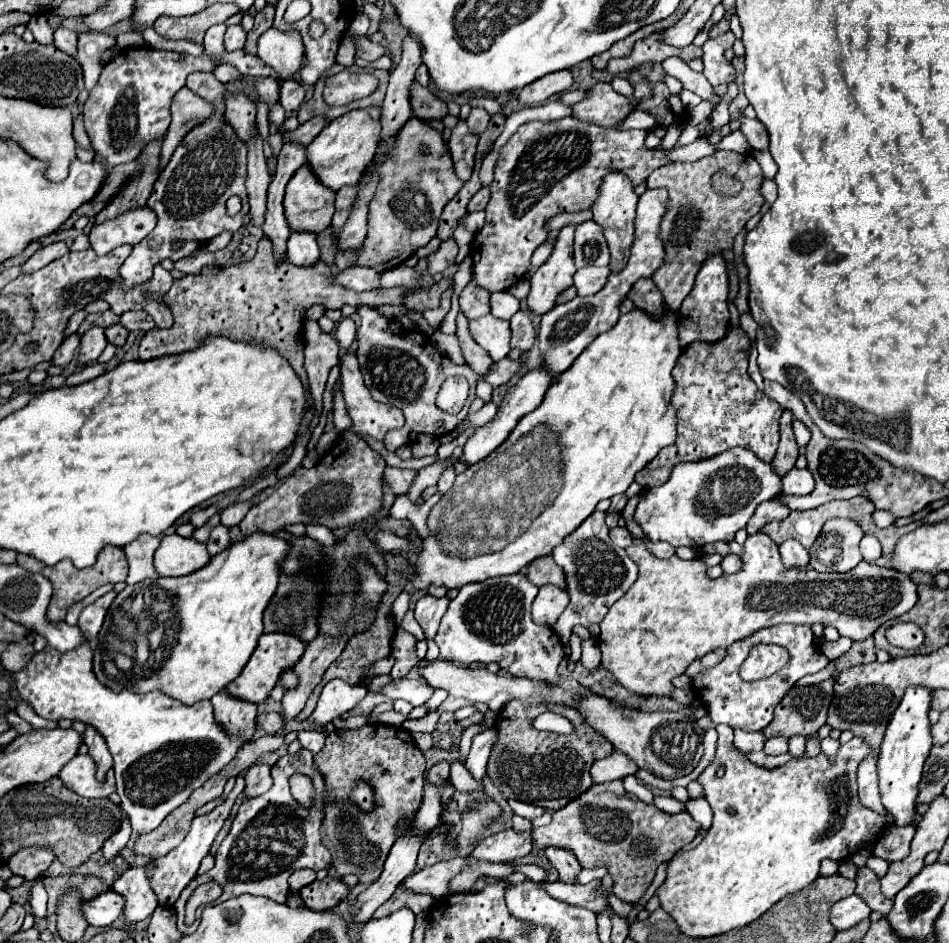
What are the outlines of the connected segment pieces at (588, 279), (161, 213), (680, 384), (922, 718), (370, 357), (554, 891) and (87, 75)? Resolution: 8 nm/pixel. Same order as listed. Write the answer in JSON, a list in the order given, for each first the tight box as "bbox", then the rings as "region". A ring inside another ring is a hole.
[{"bbox":[574,267,610,297],"region":[[[582,267],[574,275],[574,287],[578,289],[580,297],[594,295],[606,285],[608,275],[610,275],[608,267]]]},{"bbox":[120,73,280,289],"region":[[[192,73],[188,75],[186,87],[206,101],[210,101],[216,109],[214,117],[210,117],[200,127],[194,127],[184,141],[174,151],[170,163],[164,167],[160,177],[156,179],[156,189],[152,189],[152,197],[148,199],[148,207],[156,213],[158,223],[154,231],[134,245],[132,255],[120,267],[120,277],[124,281],[124,289],[132,289],[140,283],[150,281],[156,263],[164,259],[184,259],[208,243],[212,237],[230,231],[236,233],[242,227],[242,217],[248,213],[248,193],[244,187],[246,181],[246,145],[236,137],[234,129],[228,125],[224,117],[224,93],[244,89],[252,101],[264,99],[268,107],[278,101],[280,85],[272,77],[244,77],[234,83],[220,83],[212,73]],[[238,195],[242,199],[242,211],[234,217],[226,213],[228,197]],[[184,241],[184,247],[172,251],[172,243]]]},{"bbox":[636,327,784,489],"region":[[[730,327],[726,337],[716,343],[692,343],[682,351],[672,371],[676,381],[672,403],[680,417],[680,433],[674,445],[660,449],[656,459],[636,473],[640,487],[648,489],[666,483],[672,467],[680,461],[708,459],[730,447],[746,447],[768,463],[774,459],[778,449],[778,419],[784,409],[760,393],[748,377],[748,349],[748,335],[740,327]]]},{"bbox":[878,687,932,825],"region":[[[910,687],[906,689],[902,703],[894,711],[884,745],[880,749],[878,757],[878,789],[882,805],[894,815],[894,825],[916,825],[916,797],[918,797],[918,783],[922,777],[924,761],[932,747],[932,735],[930,735],[930,721],[928,721],[928,709],[930,709],[930,691],[926,687]]]},{"bbox":[356,305,478,451],"region":[[[368,305],[358,307],[358,315],[360,315],[361,323],[356,336],[358,344],[356,355],[358,355],[360,371],[364,375],[364,385],[368,387],[372,399],[376,399],[380,403],[396,405],[406,415],[404,427],[392,431],[392,437],[384,437],[384,447],[388,451],[396,451],[402,445],[410,445],[416,439],[416,435],[420,435],[420,433],[426,433],[432,437],[442,437],[442,435],[452,433],[466,419],[468,407],[470,407],[472,399],[476,397],[474,387],[478,381],[478,374],[474,373],[468,365],[464,365],[464,367],[454,365],[444,353],[440,353],[434,347],[430,337],[422,335],[420,331],[406,333],[404,329],[400,329],[394,323],[394,319],[382,317],[376,309],[372,309]],[[450,375],[464,375],[472,387],[468,401],[458,415],[448,415],[448,413],[440,411],[434,403],[440,385]]]},{"bbox":[540,881,610,913],"region":[[[562,881],[556,883],[540,883],[554,899],[560,899],[564,903],[572,903],[578,907],[592,909],[594,913],[600,913],[604,909],[610,909],[608,899],[604,895],[596,895],[600,883],[592,881],[588,885],[568,885]]]},{"bbox":[78,33,116,91],"region":[[[80,33],[78,35],[78,61],[82,65],[82,71],[84,71],[84,81],[86,81],[86,89],[90,91],[96,81],[98,81],[98,75],[102,71],[102,65],[100,65],[100,55],[114,47],[116,45],[116,37],[108,35],[108,33]]]}]

